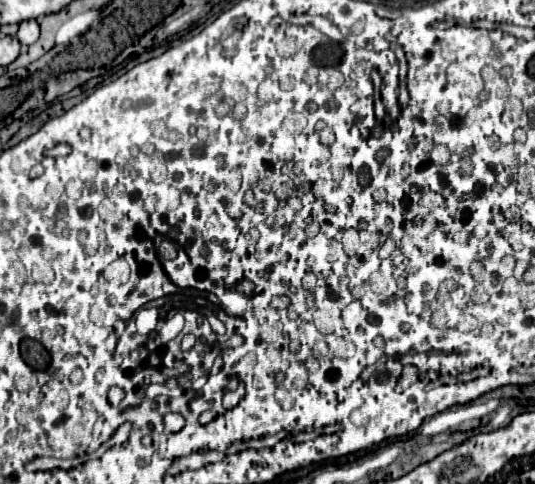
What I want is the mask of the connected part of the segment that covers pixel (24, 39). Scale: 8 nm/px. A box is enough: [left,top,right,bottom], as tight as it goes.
[18,19,40,45]

